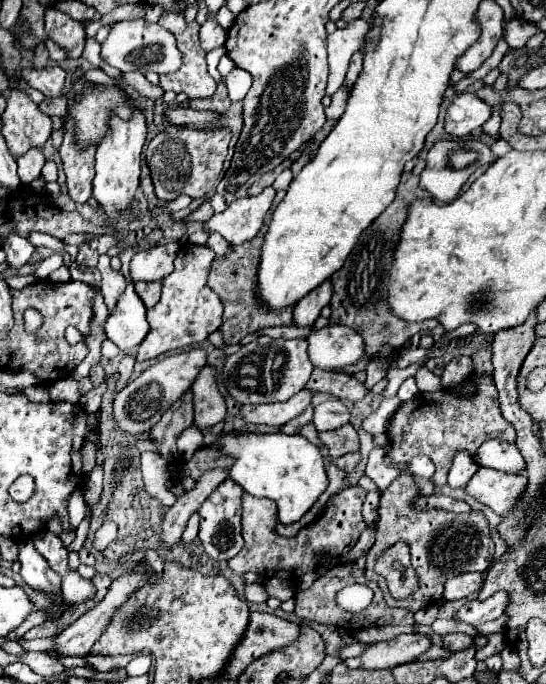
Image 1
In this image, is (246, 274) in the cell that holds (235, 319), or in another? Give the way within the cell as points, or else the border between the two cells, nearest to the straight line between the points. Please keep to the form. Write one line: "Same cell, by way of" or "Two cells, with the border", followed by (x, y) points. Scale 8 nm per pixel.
Same cell, by way of (236, 320)

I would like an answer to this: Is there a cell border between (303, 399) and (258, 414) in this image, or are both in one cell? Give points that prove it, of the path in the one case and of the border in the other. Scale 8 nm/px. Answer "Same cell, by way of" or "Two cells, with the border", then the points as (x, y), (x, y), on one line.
Same cell, by way of (281, 416)

